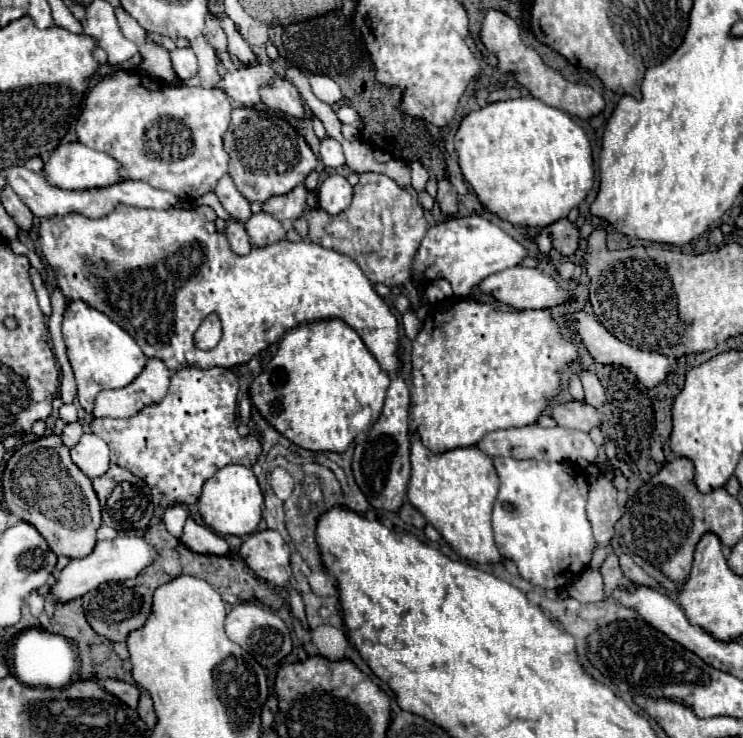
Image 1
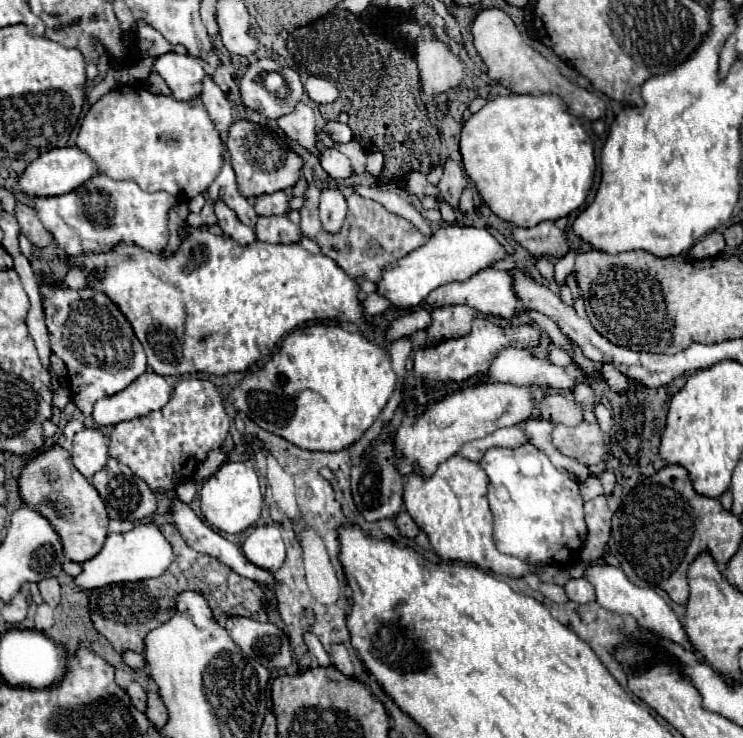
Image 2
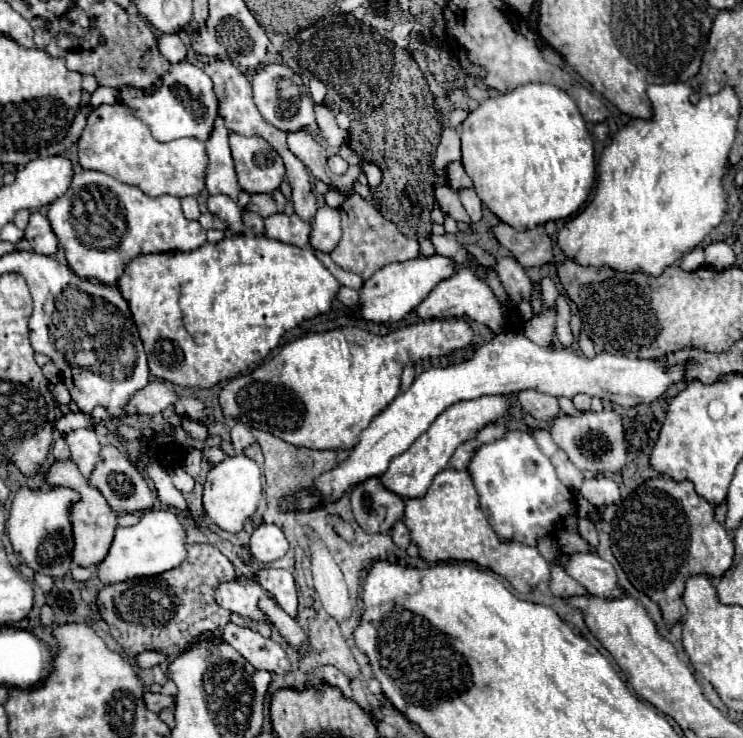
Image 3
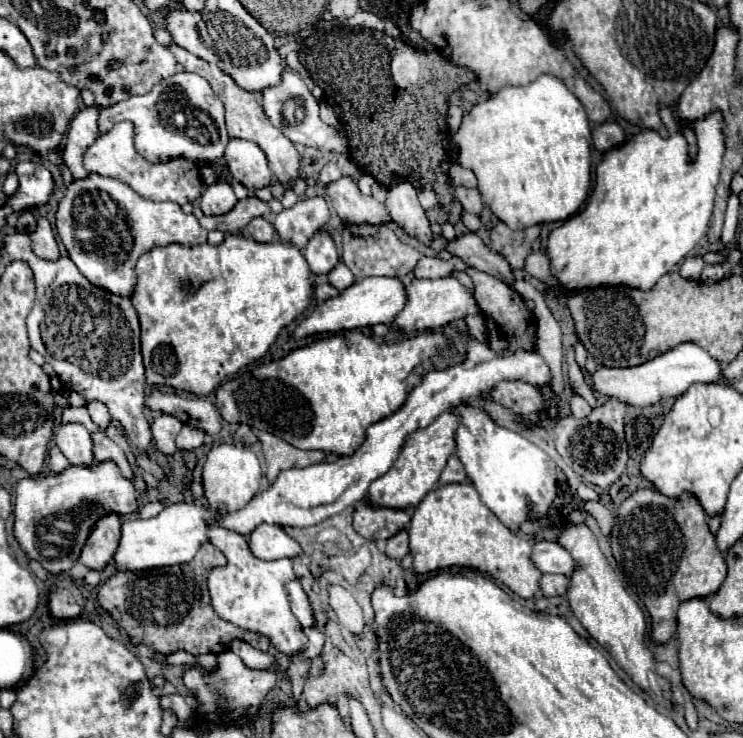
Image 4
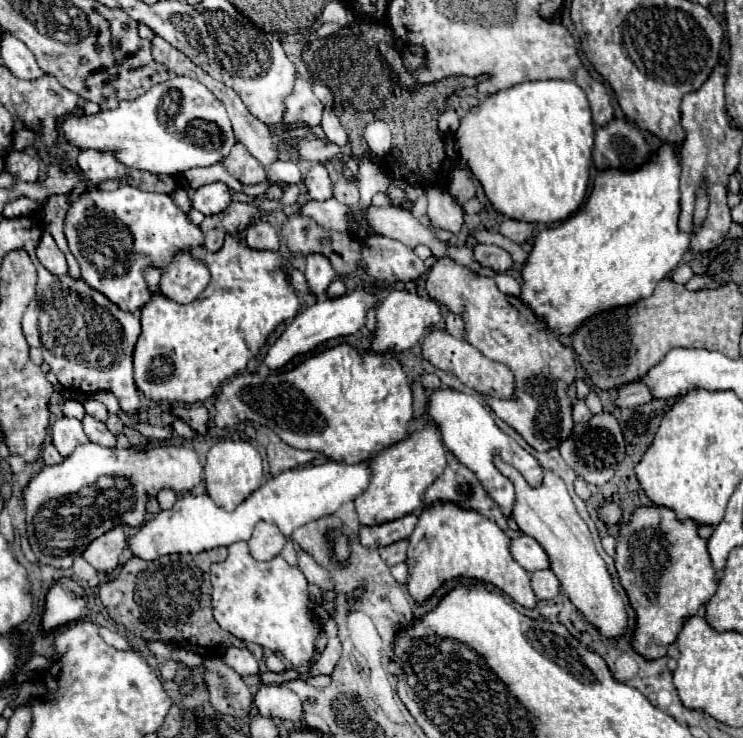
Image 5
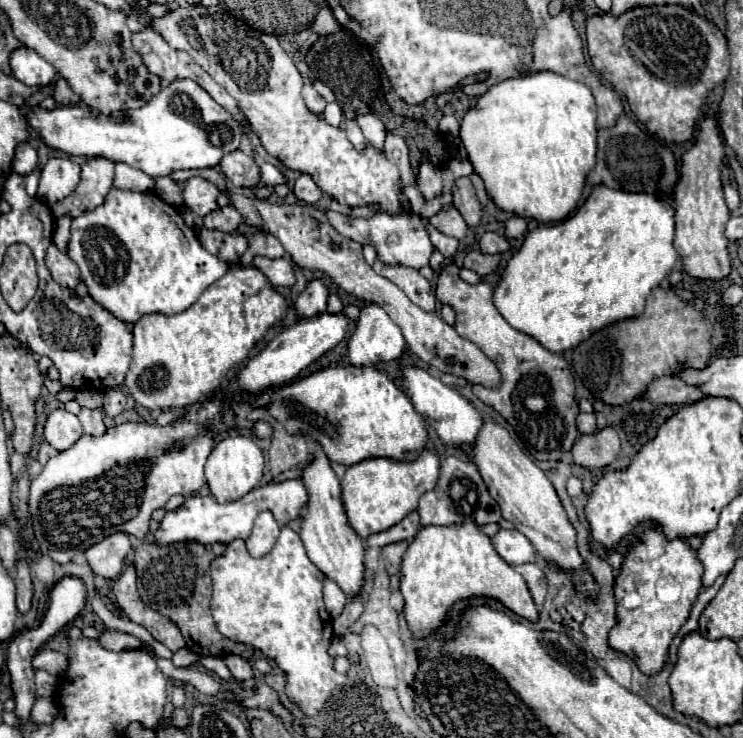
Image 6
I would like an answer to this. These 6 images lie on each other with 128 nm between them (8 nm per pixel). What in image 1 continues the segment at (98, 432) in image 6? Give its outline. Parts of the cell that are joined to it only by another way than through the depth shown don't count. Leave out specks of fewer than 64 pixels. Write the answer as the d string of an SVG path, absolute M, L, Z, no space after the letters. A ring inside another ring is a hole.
M110 464L108 472L104 476L98 476L92 480L94 490L98 494L100 506L102 506L102 522L118 532L134 532L134 530L146 530L148 522L154 514L154 504L150 496L150 488L136 478L132 472L120 468L118 464Z

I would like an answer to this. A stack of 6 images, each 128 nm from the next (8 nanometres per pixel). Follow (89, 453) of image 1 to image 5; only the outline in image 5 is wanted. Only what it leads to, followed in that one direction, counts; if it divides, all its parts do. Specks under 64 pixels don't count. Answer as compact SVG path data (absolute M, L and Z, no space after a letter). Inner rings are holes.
M58 418L52 424L52 444L62 456L70 456L78 444L88 444L82 422L76 418Z

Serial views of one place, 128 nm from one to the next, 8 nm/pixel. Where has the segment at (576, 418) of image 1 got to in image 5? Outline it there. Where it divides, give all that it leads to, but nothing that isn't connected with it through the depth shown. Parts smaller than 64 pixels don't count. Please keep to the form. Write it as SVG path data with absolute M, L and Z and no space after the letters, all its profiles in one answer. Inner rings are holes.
M432 330L426 334L424 344L422 344L422 356L436 368L454 374L456 378L460 378L466 386L474 388L476 392L480 392L482 396L494 396L494 398L502 398L502 400L512 400L516 396L514 390L514 374L508 366L488 360L486 356L482 356L472 344L458 340L454 336L450 336L448 332L440 332L440 330Z

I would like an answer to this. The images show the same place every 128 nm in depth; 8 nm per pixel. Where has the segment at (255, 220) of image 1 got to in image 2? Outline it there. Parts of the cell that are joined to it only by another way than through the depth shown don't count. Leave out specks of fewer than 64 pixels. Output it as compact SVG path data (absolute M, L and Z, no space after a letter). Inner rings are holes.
M258 216L254 232L258 232L260 242L268 244L292 244L300 238L300 228L288 216Z

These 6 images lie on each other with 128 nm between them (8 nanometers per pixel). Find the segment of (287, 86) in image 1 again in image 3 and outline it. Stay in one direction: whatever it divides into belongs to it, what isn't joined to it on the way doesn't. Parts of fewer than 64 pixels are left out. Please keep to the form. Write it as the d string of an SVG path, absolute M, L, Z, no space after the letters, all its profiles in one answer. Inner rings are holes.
M300 128L300 132L288 132L288 148L292 150L294 156L298 156L310 168L314 178L326 184L332 184L344 196L354 192L352 184L354 180L358 180L358 174L362 172L362 168L350 166L350 178L338 178L336 174L332 174L326 166L326 150L306 128Z

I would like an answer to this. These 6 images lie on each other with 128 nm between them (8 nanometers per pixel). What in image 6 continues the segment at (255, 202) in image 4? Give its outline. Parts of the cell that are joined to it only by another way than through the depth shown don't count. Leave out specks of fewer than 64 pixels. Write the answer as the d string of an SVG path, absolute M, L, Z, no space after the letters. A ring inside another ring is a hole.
M224 206L216 212L210 212L204 216L204 226L210 230L222 230L222 232L236 232L242 224L242 214L234 206Z

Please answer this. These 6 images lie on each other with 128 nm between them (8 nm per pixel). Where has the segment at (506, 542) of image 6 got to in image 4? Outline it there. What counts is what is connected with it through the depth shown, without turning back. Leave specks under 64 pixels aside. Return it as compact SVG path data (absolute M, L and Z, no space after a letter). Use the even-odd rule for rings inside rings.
M534 542L532 560L538 570L564 576L570 576L578 568L578 562L572 558L572 554L558 542Z

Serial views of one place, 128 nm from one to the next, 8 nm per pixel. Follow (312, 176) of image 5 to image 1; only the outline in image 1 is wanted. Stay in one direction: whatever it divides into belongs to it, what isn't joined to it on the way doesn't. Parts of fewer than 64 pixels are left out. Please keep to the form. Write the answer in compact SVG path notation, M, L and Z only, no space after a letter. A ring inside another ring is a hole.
M324 138L322 144L320 144L320 156L322 156L322 162L328 166L328 168L342 168L344 166L344 152L342 152L342 146L338 140L334 138Z

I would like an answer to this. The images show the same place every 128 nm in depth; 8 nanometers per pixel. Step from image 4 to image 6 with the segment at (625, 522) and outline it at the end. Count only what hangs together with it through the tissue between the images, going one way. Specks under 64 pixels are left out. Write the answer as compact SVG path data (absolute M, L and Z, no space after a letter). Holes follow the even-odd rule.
M660 526L644 530L638 536L638 540L630 544L628 554L624 556L620 574L614 584L614 596L616 596L616 604L618 604L618 624L610 632L610 646L628 656L634 656L638 668L644 674L660 672L660 668L668 660L668 646L670 646L672 638L678 634L682 624L688 620L690 610L702 590L702 574L704 574L704 564L698 560L696 550L688 544L686 538L668 540L662 534Z

